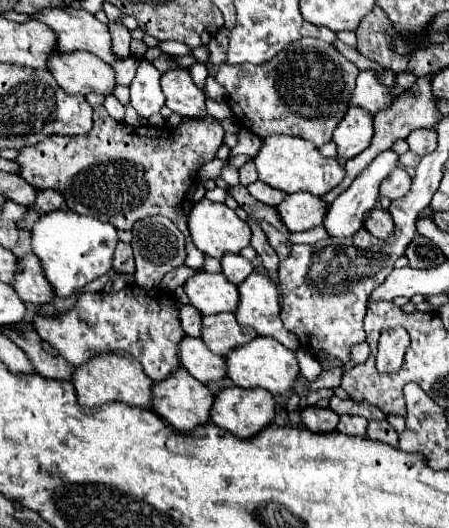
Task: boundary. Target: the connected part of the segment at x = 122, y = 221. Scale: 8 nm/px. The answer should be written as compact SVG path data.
M106 108L94 110L94 126L84 136L48 136L40 144L28 146L20 150L16 162L20 164L20 174L26 182L36 186L38 190L56 190L66 198L66 204L76 214L96 216L112 224L114 228L130 230L136 220L146 216L166 216L170 218L186 238L186 260L184 264L200 270L204 264L204 252L200 252L192 244L192 236L188 236L188 220L178 210L178 204L186 198L194 182L198 180L198 170L202 164L216 158L218 148L224 144L224 130L218 120L206 116L204 120L182 120L182 130L170 130L168 136L140 136L126 124L116 122L108 116Z

